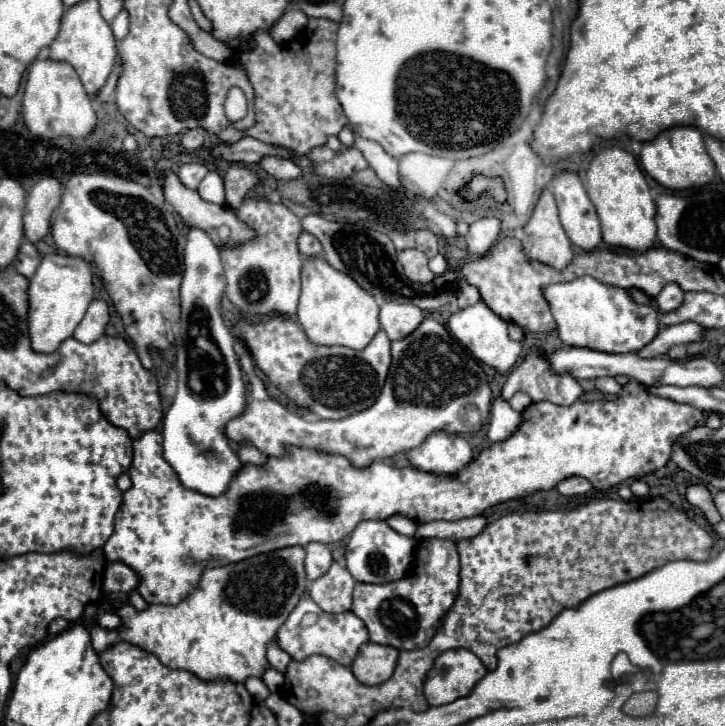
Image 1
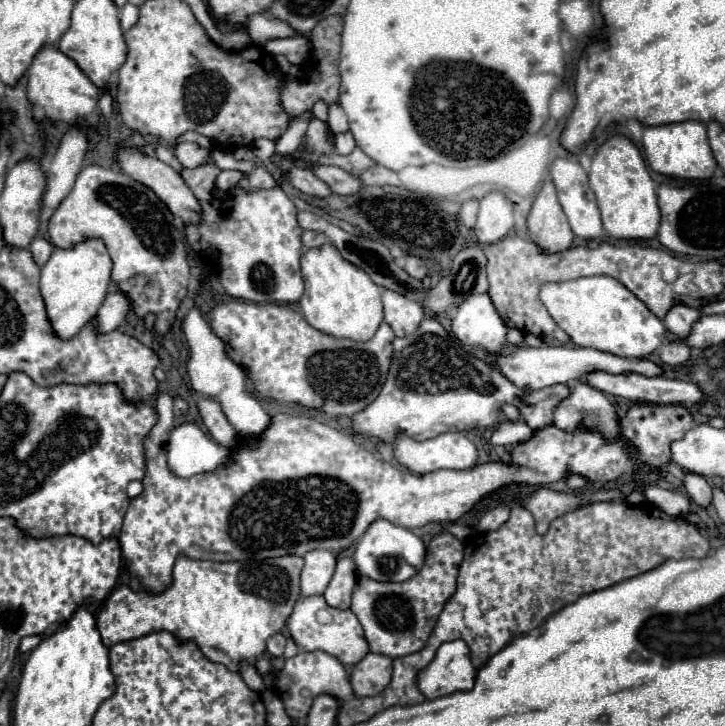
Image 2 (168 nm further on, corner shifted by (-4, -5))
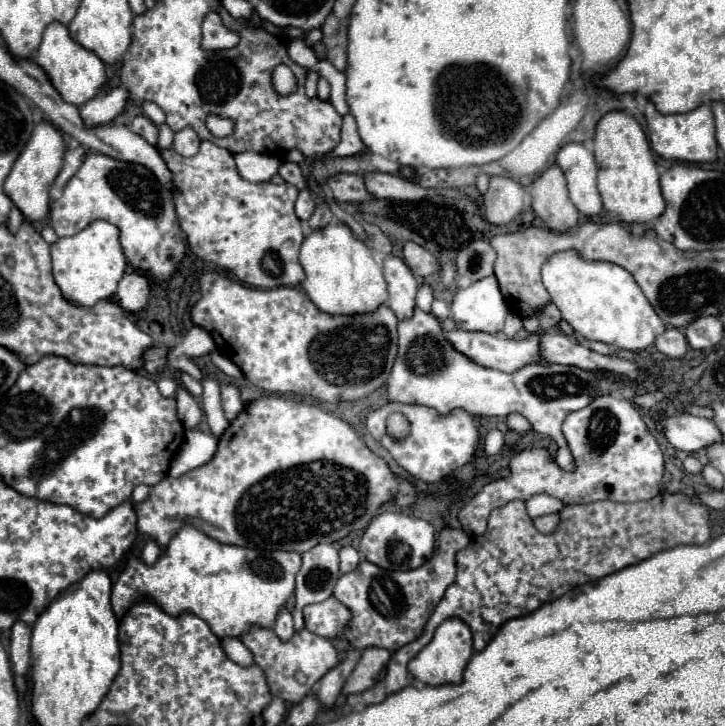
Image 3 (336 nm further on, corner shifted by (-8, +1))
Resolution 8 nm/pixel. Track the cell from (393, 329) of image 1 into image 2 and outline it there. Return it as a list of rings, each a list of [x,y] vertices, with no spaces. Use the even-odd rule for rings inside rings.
[[[384,290],[382,302],[384,320],[390,324],[396,336],[408,336],[420,326],[424,318],[424,308],[416,300],[406,300],[406,296],[398,296],[398,292]]]

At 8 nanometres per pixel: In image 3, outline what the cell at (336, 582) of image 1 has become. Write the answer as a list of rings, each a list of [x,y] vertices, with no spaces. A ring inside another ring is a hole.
[[[344,546],[340,550],[340,574],[348,574],[356,570],[360,564],[360,554],[352,546]]]

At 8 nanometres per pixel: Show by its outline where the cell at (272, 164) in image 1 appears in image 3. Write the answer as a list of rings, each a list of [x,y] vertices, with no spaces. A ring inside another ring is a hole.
[[[336,174],[330,176],[326,184],[330,186],[334,198],[340,202],[362,202],[366,198],[372,198],[364,188],[362,178],[356,174]]]

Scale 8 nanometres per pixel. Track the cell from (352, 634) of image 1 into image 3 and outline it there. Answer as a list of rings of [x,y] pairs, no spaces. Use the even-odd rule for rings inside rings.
[[[334,596],[326,598],[324,602],[304,606],[302,612],[304,612],[306,630],[322,638],[342,638],[352,618],[352,612]]]

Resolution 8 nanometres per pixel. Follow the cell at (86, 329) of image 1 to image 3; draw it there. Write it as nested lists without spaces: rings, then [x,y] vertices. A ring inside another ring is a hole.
[[[130,272],[124,274],[124,278],[118,282],[118,290],[116,290],[118,304],[126,312],[142,310],[148,302],[148,294],[150,294],[150,284],[144,274]]]

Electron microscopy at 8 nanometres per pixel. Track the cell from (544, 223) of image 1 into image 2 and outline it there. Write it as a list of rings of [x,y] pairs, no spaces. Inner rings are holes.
[[[552,180],[544,182],[530,208],[528,232],[532,242],[546,252],[562,252],[572,246],[574,234],[562,212]]]

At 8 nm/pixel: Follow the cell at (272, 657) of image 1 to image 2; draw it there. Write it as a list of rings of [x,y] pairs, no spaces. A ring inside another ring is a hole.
[[[274,634],[268,642],[266,642],[266,650],[272,654],[272,656],[282,656],[284,654],[284,646],[286,646],[286,636],[284,634]]]

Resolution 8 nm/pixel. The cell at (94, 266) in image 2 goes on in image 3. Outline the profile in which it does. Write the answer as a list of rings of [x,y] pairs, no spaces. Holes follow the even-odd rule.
[[[96,220],[74,236],[60,238],[50,246],[52,274],[62,296],[82,308],[92,308],[100,300],[114,296],[120,278],[126,272],[126,258],[118,242],[118,228],[110,222]]]

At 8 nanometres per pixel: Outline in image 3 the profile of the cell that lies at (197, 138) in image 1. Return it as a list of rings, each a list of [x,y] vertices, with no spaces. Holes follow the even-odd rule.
[[[186,128],[186,130],[180,130],[174,134],[174,150],[180,154],[180,156],[194,156],[198,152],[198,146],[200,146],[200,138],[194,130]]]

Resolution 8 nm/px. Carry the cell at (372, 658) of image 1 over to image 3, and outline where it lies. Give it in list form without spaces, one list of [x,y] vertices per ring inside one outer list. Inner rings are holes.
[[[366,648],[350,674],[350,678],[344,684],[344,694],[360,694],[376,684],[376,678],[386,676],[386,666],[390,660],[390,650],[384,648]]]

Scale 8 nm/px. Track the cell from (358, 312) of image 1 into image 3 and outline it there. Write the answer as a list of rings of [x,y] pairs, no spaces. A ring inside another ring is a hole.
[[[346,224],[326,226],[326,230],[308,234],[300,248],[300,264],[306,272],[306,280],[302,282],[304,292],[316,308],[326,314],[372,314],[382,304],[388,306],[388,282],[382,276],[382,268],[374,262],[368,246],[360,242]]]

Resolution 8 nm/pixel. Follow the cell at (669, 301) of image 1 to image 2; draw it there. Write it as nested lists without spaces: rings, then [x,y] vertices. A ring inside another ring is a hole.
[[[676,304],[676,306],[666,314],[666,318],[664,318],[664,328],[666,328],[668,332],[672,332],[674,336],[678,336],[680,340],[684,340],[684,338],[690,334],[692,326],[694,326],[702,316],[704,316],[704,314],[702,314],[700,310],[696,310],[696,308],[688,308],[688,306],[684,306],[684,304]]]

